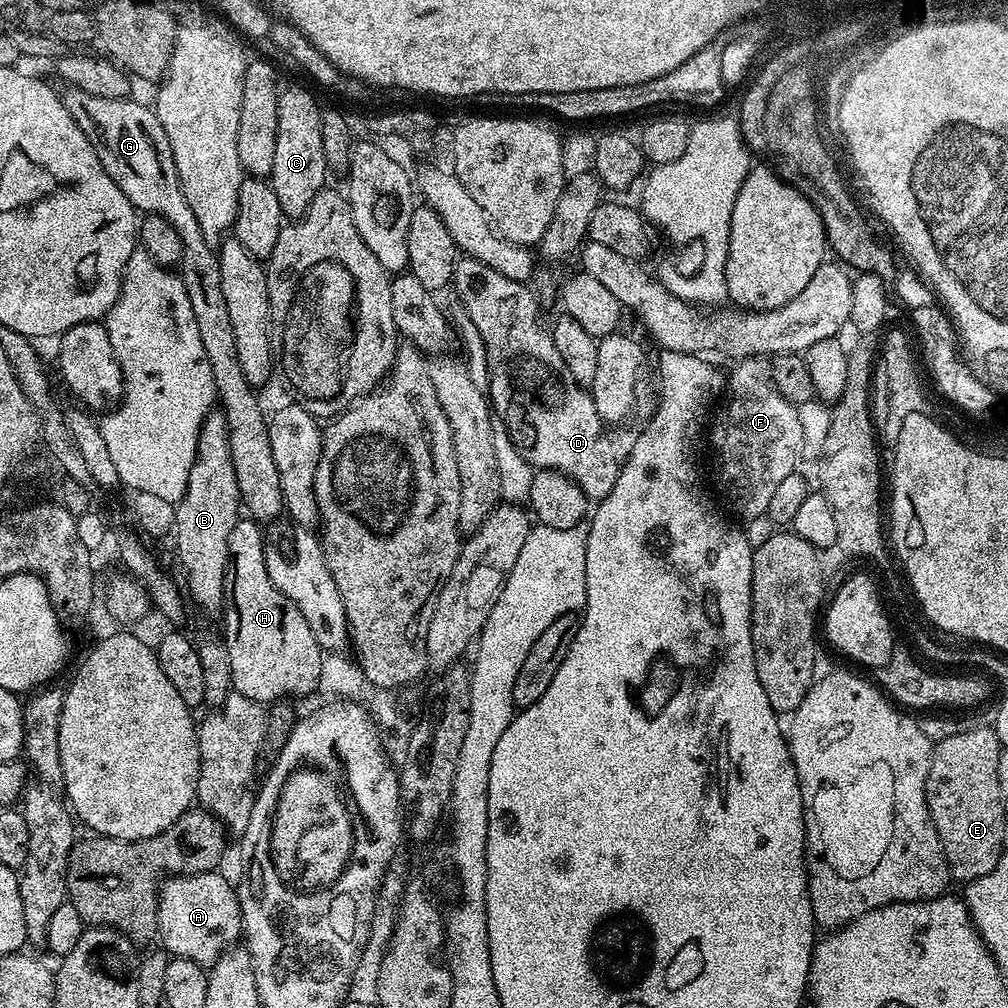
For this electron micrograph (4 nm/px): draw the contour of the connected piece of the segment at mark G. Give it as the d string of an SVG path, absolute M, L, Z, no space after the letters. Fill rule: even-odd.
M64 86L59 89L60 100L66 110L78 122L82 134L94 146L94 154L98 162L114 178L118 190L126 194L133 208L140 214L151 214L166 218L174 230L178 230L178 238L182 242L182 254L178 265L178 275L182 286L186 286L186 294L190 294L190 307L194 309L194 318L198 321L198 334L202 338L202 350L206 350L206 358L210 362L210 374L214 374L214 386L218 397L219 407L228 423L228 445L230 458L234 462L235 480L238 482L240 496L247 513L258 522L274 519L283 513L283 496L281 494L281 479L278 478L278 466L274 466L274 454L270 450L270 434L266 411L260 405L257 393L251 384L246 382L246 374L242 374L242 365L238 362L238 346L234 342L234 325L230 322L230 314L226 307L226 297L222 294L222 270L217 249L206 242L202 234L202 226L198 226L198 218L194 218L194 210L190 210L190 202L182 194L182 186L178 178L178 170L174 162L174 154L170 150L170 138L166 138L166 130L162 130L162 122L158 122L155 111L144 104L139 104L133 98L102 98L90 94L81 88Z

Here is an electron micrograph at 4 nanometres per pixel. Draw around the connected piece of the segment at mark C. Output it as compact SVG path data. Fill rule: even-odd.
M284 88L278 98L278 134L274 146L274 166L270 183L284 216L299 218L314 202L319 192L325 191L324 179L330 176L322 148L322 105L304 88Z

